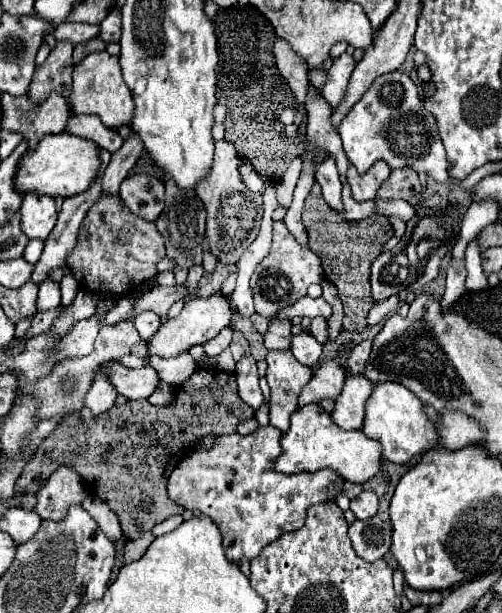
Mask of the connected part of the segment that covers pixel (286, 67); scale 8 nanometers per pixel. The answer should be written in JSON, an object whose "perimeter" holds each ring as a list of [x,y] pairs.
{"perimeter":[[[282,38],[274,40],[274,58],[276,58],[276,68],[278,72],[288,80],[290,88],[294,90],[296,98],[304,104],[306,98],[306,88],[308,88],[308,66],[306,62],[302,62],[294,50],[290,48],[290,44]]]}

